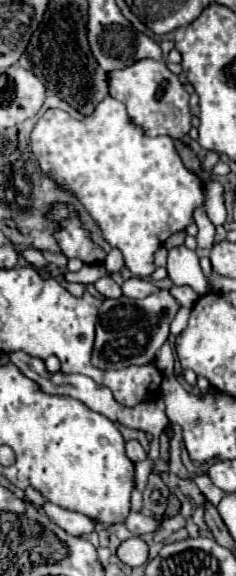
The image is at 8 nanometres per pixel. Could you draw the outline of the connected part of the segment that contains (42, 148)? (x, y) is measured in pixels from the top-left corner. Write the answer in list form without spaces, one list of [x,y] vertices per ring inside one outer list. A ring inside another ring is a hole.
[[[110,95],[96,107],[94,115],[82,121],[72,119],[66,111],[48,109],[36,123],[30,141],[40,167],[52,173],[62,187],[68,187],[78,195],[88,213],[100,225],[106,241],[122,251],[126,267],[136,277],[148,279],[152,275],[156,269],[152,263],[154,251],[172,233],[186,229],[192,221],[192,211],[204,203],[204,185],[182,165],[174,149],[174,141],[170,137],[146,137],[140,127],[130,123],[122,103]]]

